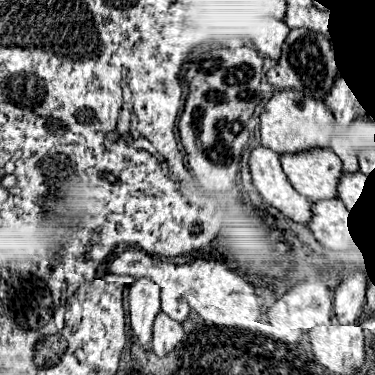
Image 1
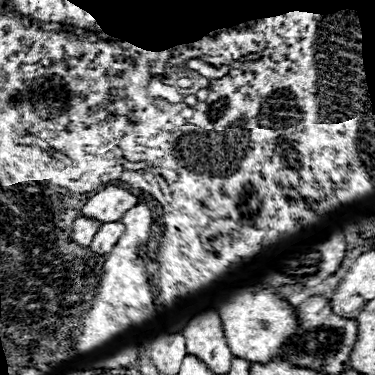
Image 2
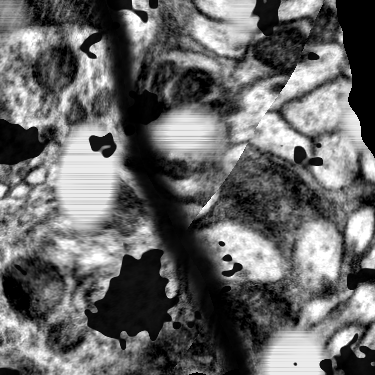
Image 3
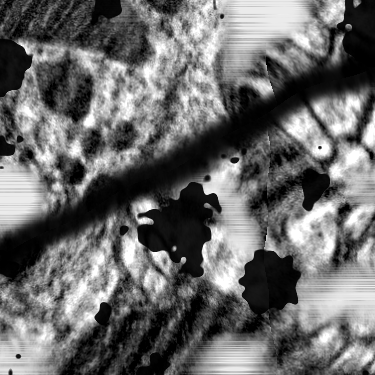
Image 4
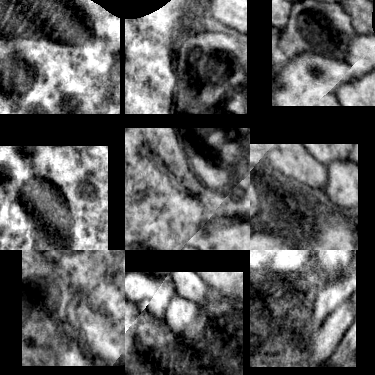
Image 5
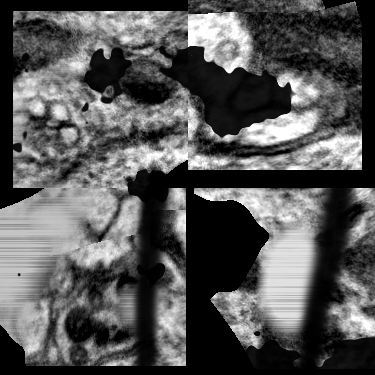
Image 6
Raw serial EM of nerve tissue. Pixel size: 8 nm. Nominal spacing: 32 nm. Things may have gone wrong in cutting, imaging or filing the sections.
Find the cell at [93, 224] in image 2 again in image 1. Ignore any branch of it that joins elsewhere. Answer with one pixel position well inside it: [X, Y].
[168, 333]

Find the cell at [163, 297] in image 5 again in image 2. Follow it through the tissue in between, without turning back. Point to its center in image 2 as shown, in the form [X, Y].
[109, 205]

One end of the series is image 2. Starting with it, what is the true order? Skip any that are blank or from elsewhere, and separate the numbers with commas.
2, 4, 5, 3, 6, 1

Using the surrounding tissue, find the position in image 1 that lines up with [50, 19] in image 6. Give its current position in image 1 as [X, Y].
[76, 232]

